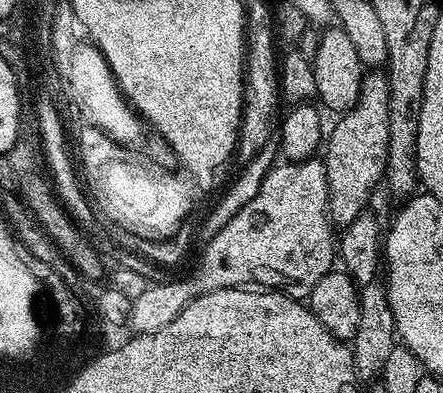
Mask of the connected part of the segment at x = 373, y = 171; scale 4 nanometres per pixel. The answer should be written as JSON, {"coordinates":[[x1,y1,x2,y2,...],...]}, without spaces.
{"coordinates":[[382,70,364,74,357,105,338,116,339,124,330,128,325,139,327,164,327,213,336,228,344,229,368,210,371,190,380,186,387,167,389,149,390,81]]}

